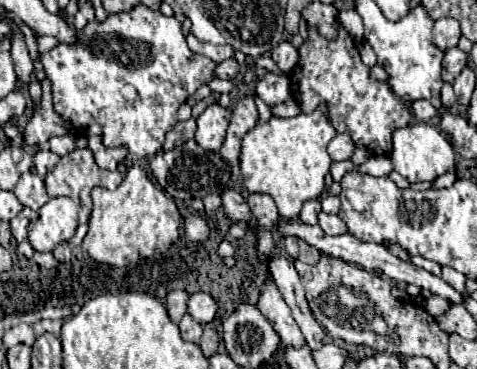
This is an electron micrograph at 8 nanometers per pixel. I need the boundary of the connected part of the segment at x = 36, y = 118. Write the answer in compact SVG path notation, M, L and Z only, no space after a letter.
M46 77L41 82L41 87L42 105L40 105L40 111L36 111L32 115L32 119L28 121L28 125L24 129L26 145L40 145L40 143L46 143L54 135L70 133L70 125L54 113L51 83Z

